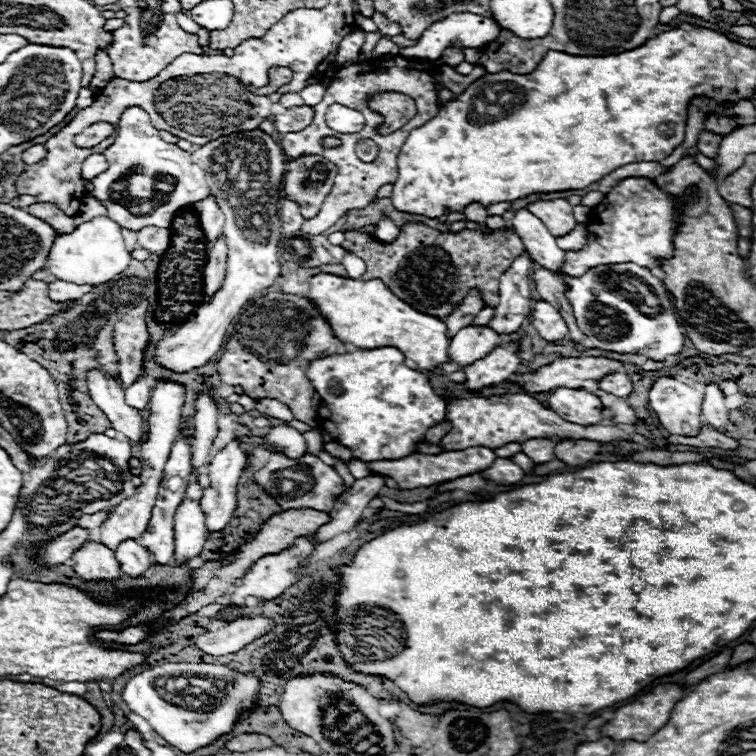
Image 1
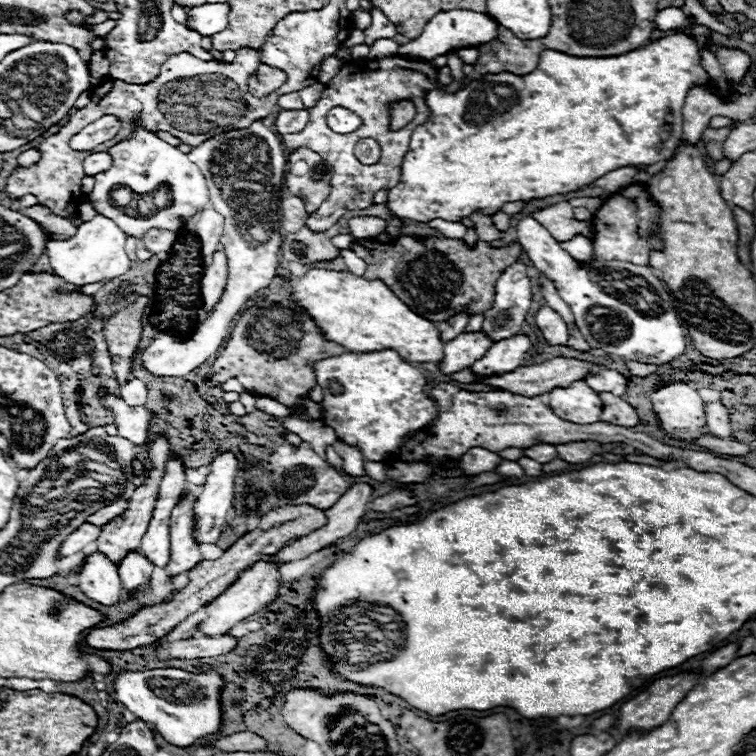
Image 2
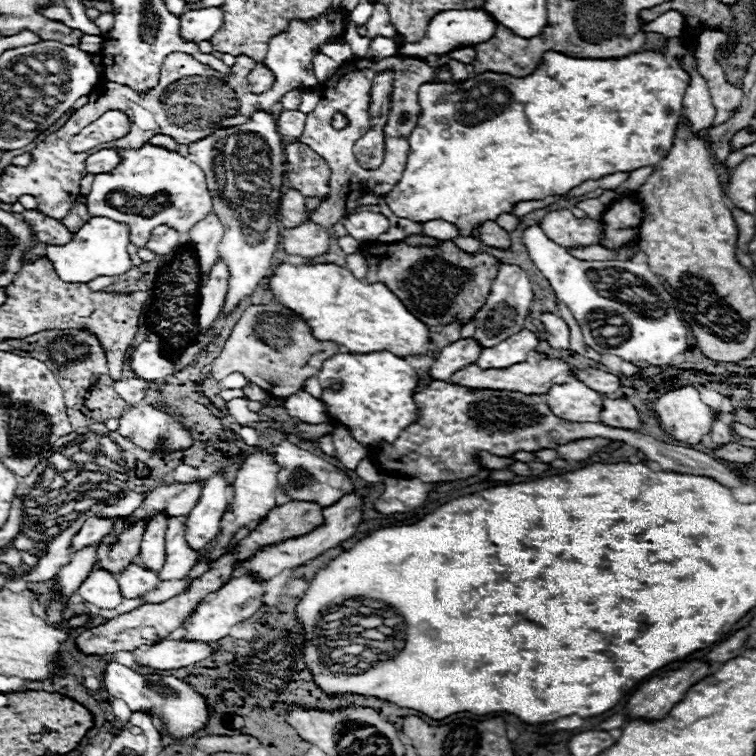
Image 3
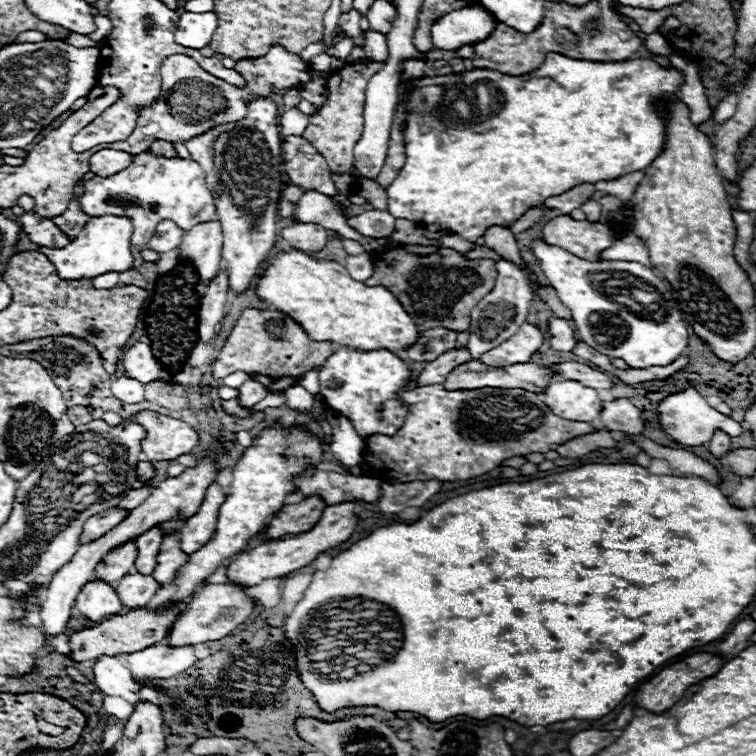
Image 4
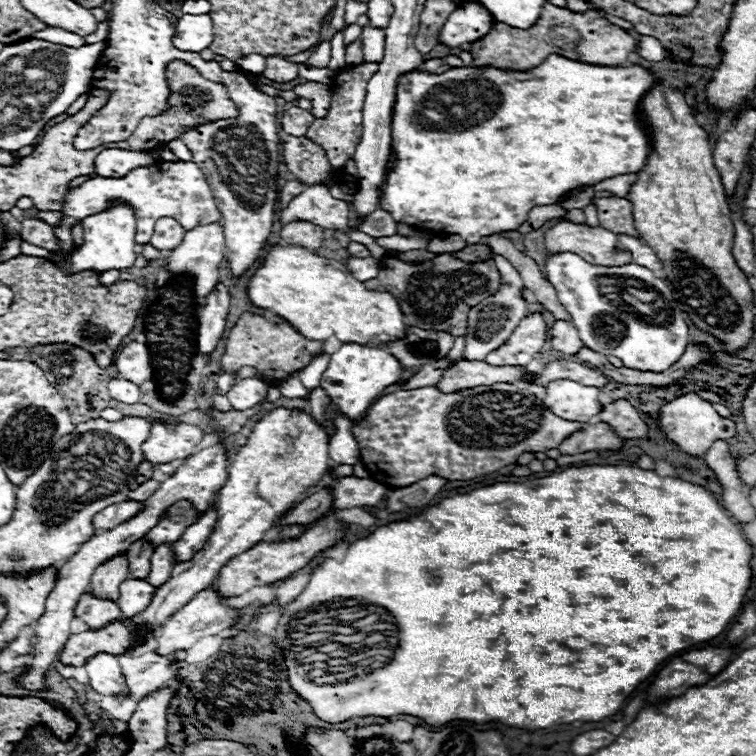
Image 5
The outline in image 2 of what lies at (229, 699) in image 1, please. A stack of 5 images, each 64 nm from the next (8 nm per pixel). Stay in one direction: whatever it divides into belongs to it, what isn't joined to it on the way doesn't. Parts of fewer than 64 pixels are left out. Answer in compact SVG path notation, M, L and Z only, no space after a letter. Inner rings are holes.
M154 668L154 670L146 670L146 672L124 672L118 676L116 680L116 698L130 710L134 712L138 718L142 718L144 722L152 724L152 728L156 732L162 734L162 738L178 748L190 748L194 746L198 740L210 736L210 734L216 734L220 728L222 728L222 706L220 706L220 694L210 690L208 684L210 684L210 678L220 678L220 674L216 672L186 672L186 670L180 670L180 668ZM154 678L172 678L172 680L180 680L180 682L186 682L190 684L190 688L196 688L196 686L202 686L204 690L202 692L196 692L196 696L204 698L202 702L198 702L198 706L188 706L188 704L170 704L170 702L164 702L162 698L158 698L154 694L154 688L150 686L150 680Z

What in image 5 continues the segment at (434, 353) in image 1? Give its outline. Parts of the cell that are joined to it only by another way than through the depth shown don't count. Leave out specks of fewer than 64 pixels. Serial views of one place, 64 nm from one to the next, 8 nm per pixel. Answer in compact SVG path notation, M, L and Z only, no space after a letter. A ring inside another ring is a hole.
M272 246L264 264L248 282L248 296L258 308L286 318L306 338L338 338L340 342L358 342L362 346L388 344L406 336L404 314L398 300L388 292L368 290L338 260L312 254L306 248Z

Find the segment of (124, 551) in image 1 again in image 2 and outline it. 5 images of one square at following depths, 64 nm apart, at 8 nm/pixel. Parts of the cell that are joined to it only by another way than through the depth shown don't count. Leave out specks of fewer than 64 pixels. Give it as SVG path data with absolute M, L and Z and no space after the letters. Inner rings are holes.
M138 550L128 552L120 560L120 568L118 568L122 586L126 590L134 590L134 588L144 586L150 580L152 570L154 570L154 564L142 552L138 552Z

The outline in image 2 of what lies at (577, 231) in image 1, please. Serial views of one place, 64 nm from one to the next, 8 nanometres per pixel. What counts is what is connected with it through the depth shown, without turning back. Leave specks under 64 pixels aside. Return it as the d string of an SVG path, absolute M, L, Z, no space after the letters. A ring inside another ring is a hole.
M578 234L566 242L560 242L560 246L576 260L588 260L592 256L592 242L582 234Z

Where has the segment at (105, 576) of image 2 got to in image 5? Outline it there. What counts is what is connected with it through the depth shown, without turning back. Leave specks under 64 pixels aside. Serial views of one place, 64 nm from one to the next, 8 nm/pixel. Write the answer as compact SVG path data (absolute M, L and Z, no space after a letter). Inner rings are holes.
M90 592L82 594L74 612L90 626L90 630L102 628L108 622L122 618L122 610L118 608L118 604L114 600L102 600Z

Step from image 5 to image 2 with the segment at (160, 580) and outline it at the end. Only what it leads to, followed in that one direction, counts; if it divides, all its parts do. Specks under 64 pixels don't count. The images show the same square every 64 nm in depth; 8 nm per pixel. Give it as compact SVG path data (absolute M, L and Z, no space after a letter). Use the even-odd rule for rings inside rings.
M188 490L182 502L172 510L172 522L170 522L170 548L172 548L172 558L166 564L166 574L176 576L180 572L186 572L194 568L200 560L200 544L194 538L196 530L196 514L194 514L194 504L198 500L198 494L194 490Z

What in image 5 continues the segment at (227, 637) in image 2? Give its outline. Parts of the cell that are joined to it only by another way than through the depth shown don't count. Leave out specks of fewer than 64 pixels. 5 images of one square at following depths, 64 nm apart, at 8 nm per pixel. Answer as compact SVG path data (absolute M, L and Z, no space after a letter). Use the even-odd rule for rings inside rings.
M156 650L118 656L128 688L132 692L130 698L138 702L146 694L146 690L156 690L168 684L180 670L186 668L186 658L188 650L176 650L170 656L160 656Z

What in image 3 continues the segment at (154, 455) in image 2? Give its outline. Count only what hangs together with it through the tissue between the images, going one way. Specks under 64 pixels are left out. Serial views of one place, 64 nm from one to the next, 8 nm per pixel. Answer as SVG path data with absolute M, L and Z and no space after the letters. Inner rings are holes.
M118 518L112 526L112 532L98 542L98 564L114 574L120 574L138 556L146 526L146 520L136 520L130 524L128 518Z

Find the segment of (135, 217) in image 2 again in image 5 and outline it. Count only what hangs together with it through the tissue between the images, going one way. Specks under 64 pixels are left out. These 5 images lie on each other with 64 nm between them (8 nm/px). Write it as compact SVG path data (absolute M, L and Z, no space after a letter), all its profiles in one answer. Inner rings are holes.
M154 162L144 168L134 168L122 178L92 178L84 182L78 188L72 188L66 194L66 204L62 212L72 212L66 214L66 222L62 226L54 226L56 236L60 238L62 246L60 250L70 250L72 248L72 236L70 236L70 226L74 220L82 220L90 214L98 214L102 210L108 210L110 200L124 200L134 208L136 214L136 236L134 240L138 244L148 244L148 238L154 232L154 224L158 218L174 218L182 222L182 228L191 230L198 224L210 224L210 222L220 222L222 214L214 202L212 190L206 184L206 176L194 162ZM82 190L96 190L96 192L82 192Z

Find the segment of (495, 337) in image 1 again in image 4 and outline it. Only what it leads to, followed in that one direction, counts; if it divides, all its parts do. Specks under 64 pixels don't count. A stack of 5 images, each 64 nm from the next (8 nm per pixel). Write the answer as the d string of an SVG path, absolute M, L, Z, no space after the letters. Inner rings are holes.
M466 346L462 348L452 348L448 352L444 352L440 358L436 358L434 362L426 364L426 368L420 372L420 376L416 378L416 386L426 386L426 384L442 384L446 380L446 376L460 364L470 362L472 354Z

